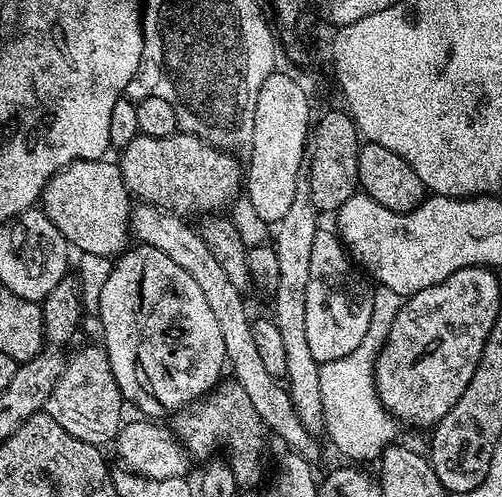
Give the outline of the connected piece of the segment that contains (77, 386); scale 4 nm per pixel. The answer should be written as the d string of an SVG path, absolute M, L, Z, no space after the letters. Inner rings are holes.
M97 343L79 350L66 360L63 375L59 383L55 383L55 391L51 391L44 412L49 413L51 419L67 431L67 435L75 435L75 439L83 439L83 443L105 447L108 441L109 444L116 442L122 427L121 405L121 389L115 383L109 356L104 344Z

